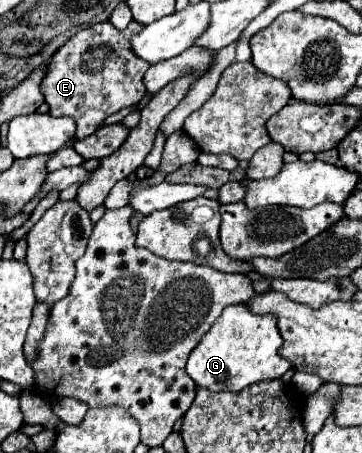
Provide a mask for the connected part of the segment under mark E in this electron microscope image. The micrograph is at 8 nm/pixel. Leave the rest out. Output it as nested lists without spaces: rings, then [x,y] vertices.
[[[108,21],[96,23],[78,31],[52,55],[42,81],[42,93],[50,105],[50,115],[68,115],[76,121],[76,139],[86,139],[104,125],[108,115],[138,105],[146,95],[142,77],[150,65],[138,59],[130,49],[130,39],[140,29],[142,25],[136,21],[132,21],[124,31],[114,29]]]

